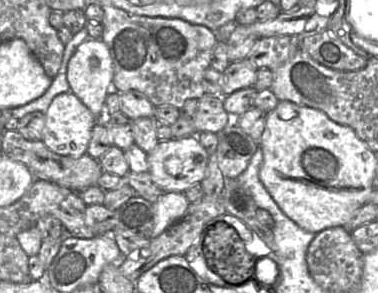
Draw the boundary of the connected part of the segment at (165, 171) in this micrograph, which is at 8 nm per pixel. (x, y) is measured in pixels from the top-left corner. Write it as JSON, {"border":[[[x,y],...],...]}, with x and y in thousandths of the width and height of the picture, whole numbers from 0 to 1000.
{"border":[[[521,464],[458,471],[421,485],[418,498],[392,526],[394,590],[407,621],[439,655],[487,659],[500,642],[532,628],[545,597],[550,526]]]}

